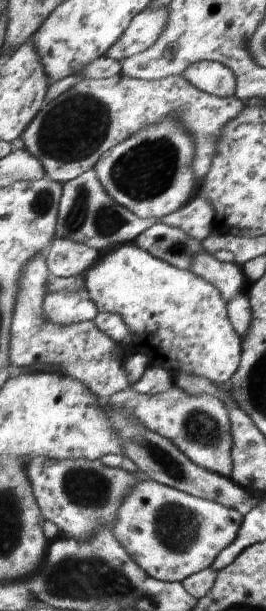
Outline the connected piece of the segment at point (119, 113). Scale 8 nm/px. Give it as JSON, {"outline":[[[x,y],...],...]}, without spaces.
{"outline":[[[121,72],[104,79],[83,77],[49,104],[43,103],[20,138],[24,148],[43,165],[45,178],[63,184],[91,169],[104,153],[120,142],[172,115],[180,119],[195,138],[192,169],[195,182],[201,184],[216,156],[225,124],[243,113],[244,104],[235,95],[220,97],[203,92],[181,75],[171,75],[156,81],[131,78]]]}

